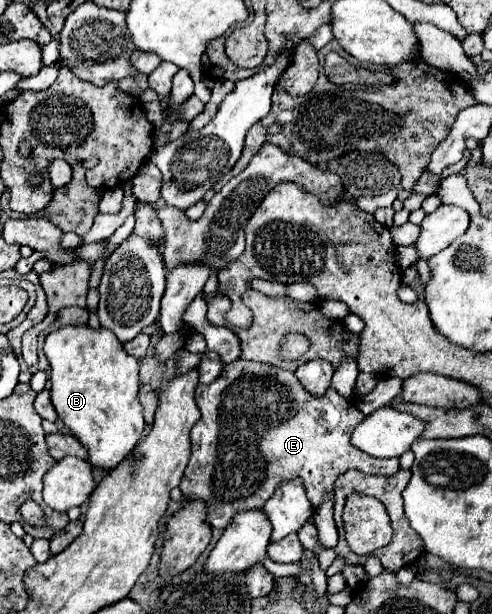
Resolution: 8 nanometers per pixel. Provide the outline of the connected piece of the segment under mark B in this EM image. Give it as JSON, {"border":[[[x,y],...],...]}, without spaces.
{"border":[[[88,325],[58,329],[44,343],[44,353],[50,361],[54,409],[72,435],[88,449],[86,461],[92,469],[110,471],[132,457],[146,427],[138,401],[140,363],[122,349],[112,331],[96,331]]]}

